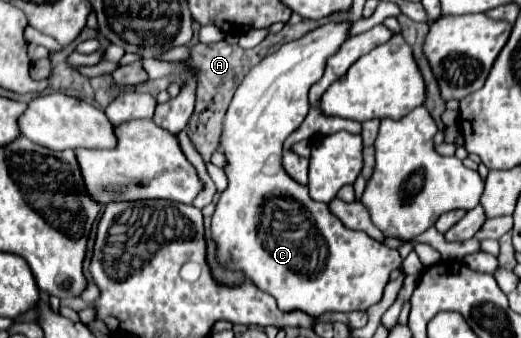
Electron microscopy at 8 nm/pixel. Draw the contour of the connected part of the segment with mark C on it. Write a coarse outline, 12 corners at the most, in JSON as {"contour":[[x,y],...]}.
{"contour":[[348,23],[264,57],[220,135],[220,261],[282,311],[368,311],[396,249],[282,171]]}

